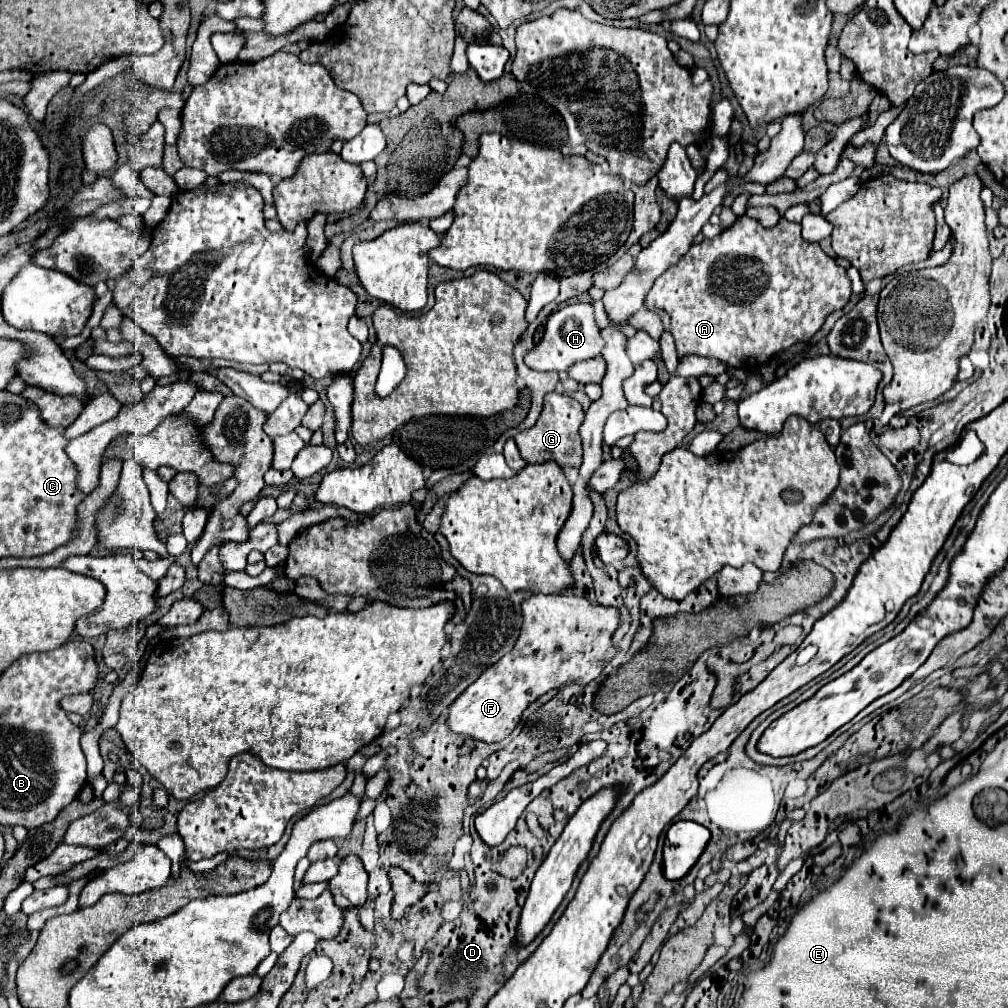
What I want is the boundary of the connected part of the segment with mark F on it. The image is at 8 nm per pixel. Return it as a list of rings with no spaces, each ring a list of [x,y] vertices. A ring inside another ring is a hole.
[[[532,594],[522,602],[522,628],[520,636],[514,644],[514,648],[504,654],[496,664],[486,668],[482,676],[466,688],[464,694],[456,698],[456,702],[450,708],[450,728],[458,734],[466,734],[474,740],[494,744],[502,742],[520,722],[522,712],[536,702],[540,696],[554,688],[562,688],[566,684],[580,684],[586,686],[592,680],[596,680],[606,664],[618,654],[614,646],[614,634],[620,628],[620,612],[614,606],[600,606],[596,602],[590,602],[588,598],[580,596],[568,596],[568,594]]]

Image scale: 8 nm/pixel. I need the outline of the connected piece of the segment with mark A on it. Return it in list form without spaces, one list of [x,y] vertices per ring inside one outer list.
[[[747,215],[738,217],[732,227],[720,232],[716,238],[712,240],[702,240],[700,244],[696,244],[694,248],[690,248],[680,260],[678,264],[674,264],[672,268],[668,268],[668,272],[664,272],[664,276],[660,276],[650,294],[646,296],[646,306],[648,308],[662,308],[664,312],[668,312],[670,316],[670,322],[672,322],[672,336],[676,340],[676,350],[678,350],[678,360],[684,360],[686,356],[712,356],[716,360],[722,360],[726,366],[732,366],[732,368],[746,368],[746,370],[752,370],[752,368],[758,368],[762,366],[764,362],[768,362],[774,354],[794,346],[796,342],[808,342],[824,324],[826,316],[834,310],[842,310],[848,300],[852,296],[852,288],[850,288],[850,280],[846,276],[846,268],[838,266],[836,260],[832,260],[830,256],[826,256],[822,252],[822,248],[818,244],[810,244],[806,240],[802,240],[800,236],[800,224],[794,224],[794,222],[788,222],[788,220],[780,220],[774,228],[764,228],[760,226],[758,222]]]

